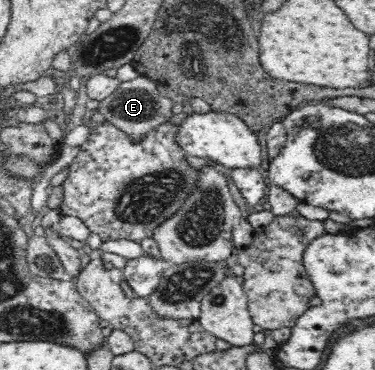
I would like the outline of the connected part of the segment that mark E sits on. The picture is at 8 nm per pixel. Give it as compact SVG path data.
M140 75L130 81L120 82L108 97L99 101L97 111L102 113L106 122L112 123L138 141L150 129L168 122L168 118L172 116L170 108L174 104L170 99L160 96L156 85L149 77Z

